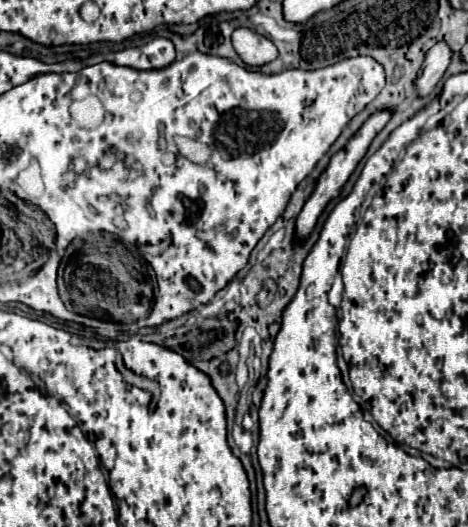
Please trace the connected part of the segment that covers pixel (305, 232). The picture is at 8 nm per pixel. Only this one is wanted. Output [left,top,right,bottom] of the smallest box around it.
[296,107,392,237]

